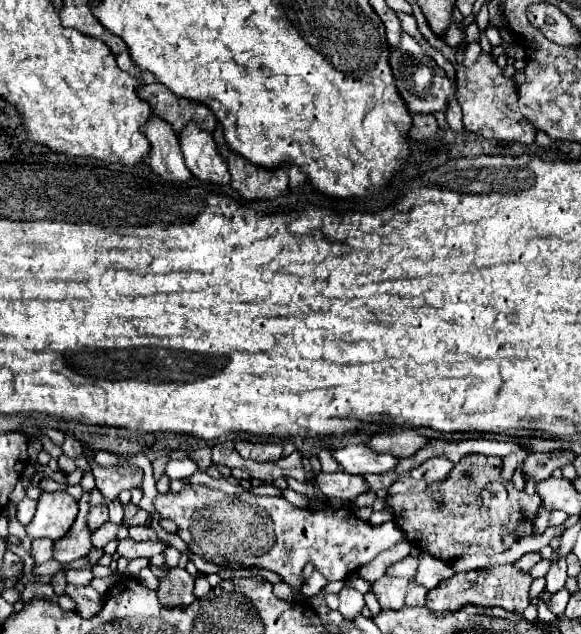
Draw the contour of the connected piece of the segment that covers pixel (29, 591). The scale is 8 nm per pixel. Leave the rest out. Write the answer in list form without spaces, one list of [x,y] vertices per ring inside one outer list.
[[[30,584],[25,586],[22,599],[24,603],[27,603],[35,595],[54,595],[54,589],[49,584]]]

